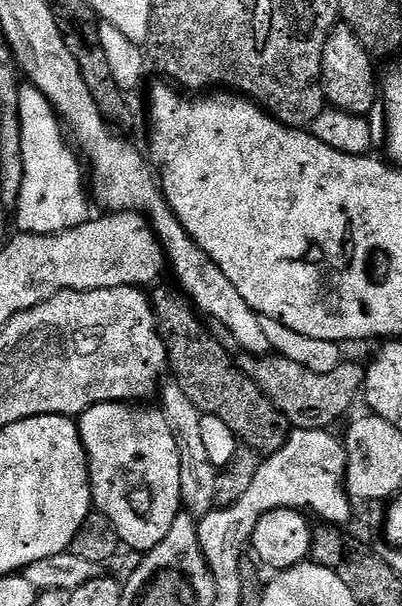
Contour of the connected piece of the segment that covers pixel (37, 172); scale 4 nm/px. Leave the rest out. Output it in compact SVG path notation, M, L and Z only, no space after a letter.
M21 85L20 131L22 132L22 164L26 168L26 176L22 180L18 215L20 214L19 229L25 234L57 234L60 230L69 230L75 226L80 226L90 217L90 211L88 211L90 198L86 193L85 173L83 176L80 172L80 166L82 170L81 161L78 159L77 153L75 156L68 148L60 130L62 131L61 121L44 93L37 86Z

